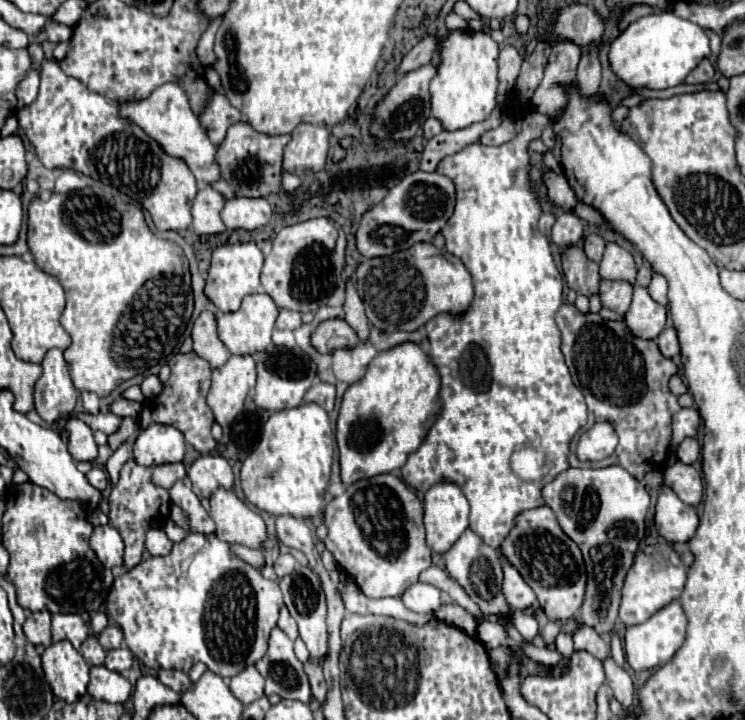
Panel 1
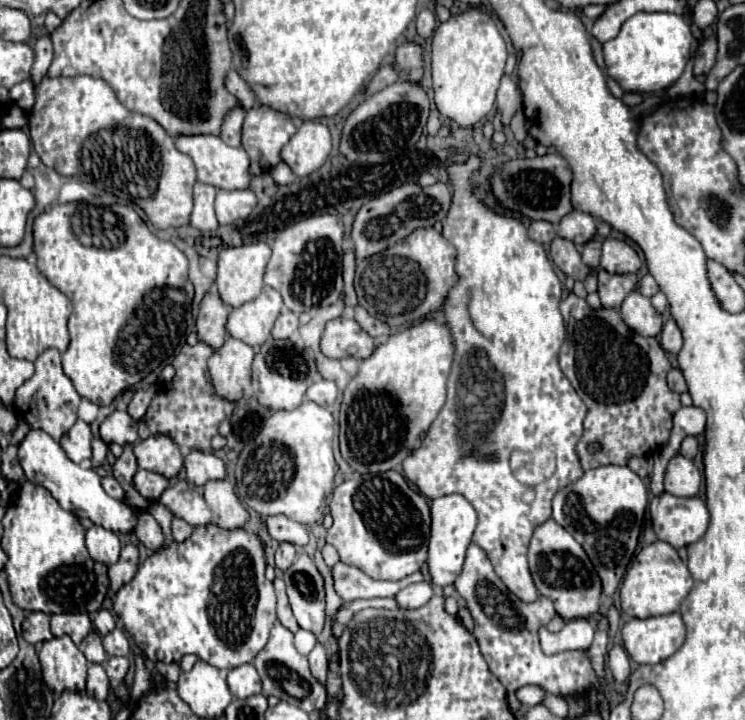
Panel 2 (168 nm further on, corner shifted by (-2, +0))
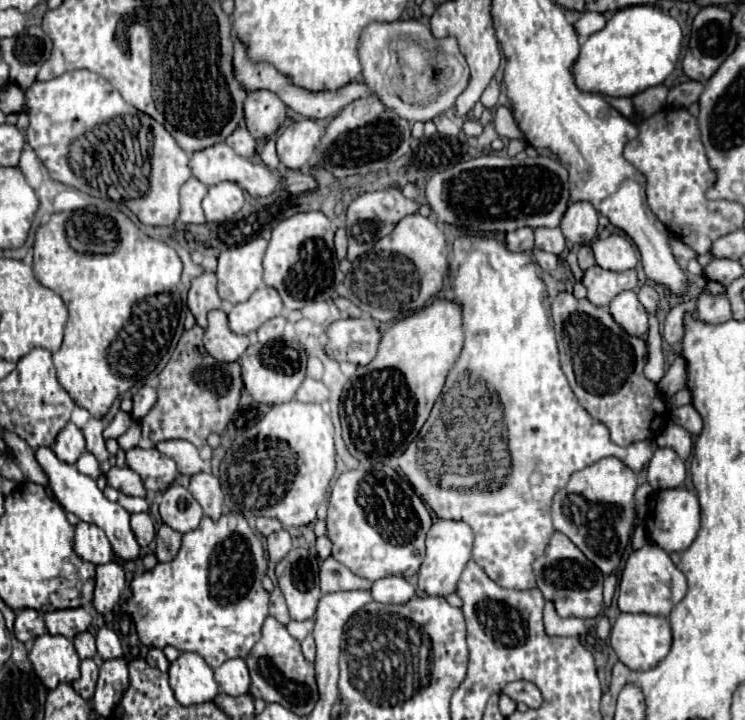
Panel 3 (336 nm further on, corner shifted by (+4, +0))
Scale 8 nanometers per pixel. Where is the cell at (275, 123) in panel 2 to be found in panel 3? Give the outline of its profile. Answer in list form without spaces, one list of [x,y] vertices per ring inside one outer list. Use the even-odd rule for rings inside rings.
[[[269,90],[249,92],[245,100],[245,126],[259,146],[271,138],[287,118],[287,108],[281,98]]]

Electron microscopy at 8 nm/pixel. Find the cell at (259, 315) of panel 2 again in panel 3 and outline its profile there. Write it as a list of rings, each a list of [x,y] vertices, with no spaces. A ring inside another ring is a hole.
[[[261,286],[247,302],[235,304],[229,318],[229,328],[237,334],[251,334],[255,332],[263,322],[283,314],[283,302],[275,288]]]

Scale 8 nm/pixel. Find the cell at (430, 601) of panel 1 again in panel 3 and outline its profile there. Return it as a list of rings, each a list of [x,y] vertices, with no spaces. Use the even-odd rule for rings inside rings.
[[[391,576],[377,580],[371,588],[371,596],[381,604],[407,604],[415,596],[415,588],[405,578]]]

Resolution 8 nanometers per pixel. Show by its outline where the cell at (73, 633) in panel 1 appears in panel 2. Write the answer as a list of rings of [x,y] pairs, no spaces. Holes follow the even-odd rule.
[[[53,614],[51,616],[53,636],[67,634],[75,644],[79,644],[91,630],[93,630],[93,624],[87,614]]]

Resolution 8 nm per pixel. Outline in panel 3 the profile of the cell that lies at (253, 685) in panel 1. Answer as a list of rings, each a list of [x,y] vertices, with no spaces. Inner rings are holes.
[[[241,658],[227,660],[223,666],[215,670],[215,680],[221,686],[221,690],[229,696],[241,696],[247,694],[251,688],[247,664]]]

